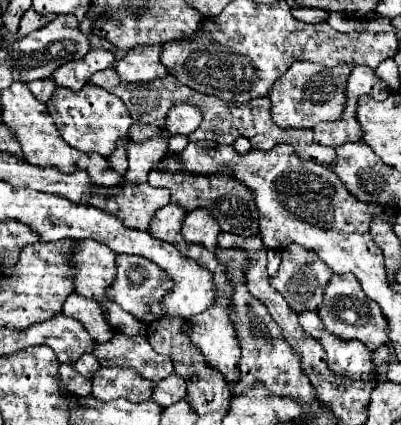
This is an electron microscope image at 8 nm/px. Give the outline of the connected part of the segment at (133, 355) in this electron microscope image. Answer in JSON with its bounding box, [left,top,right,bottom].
[92,334,174,382]

